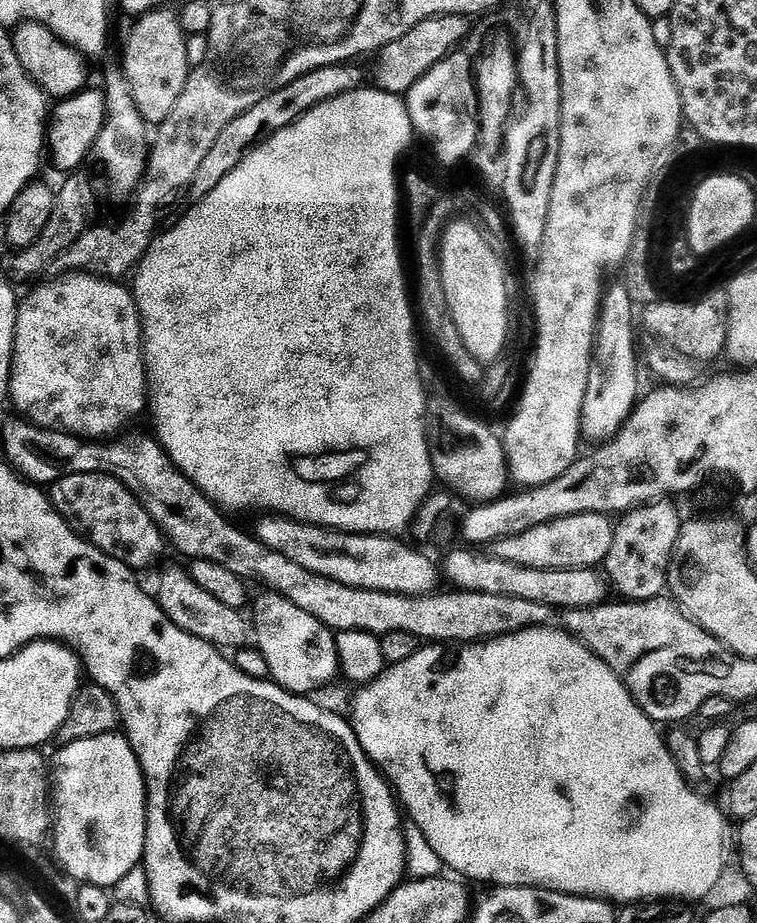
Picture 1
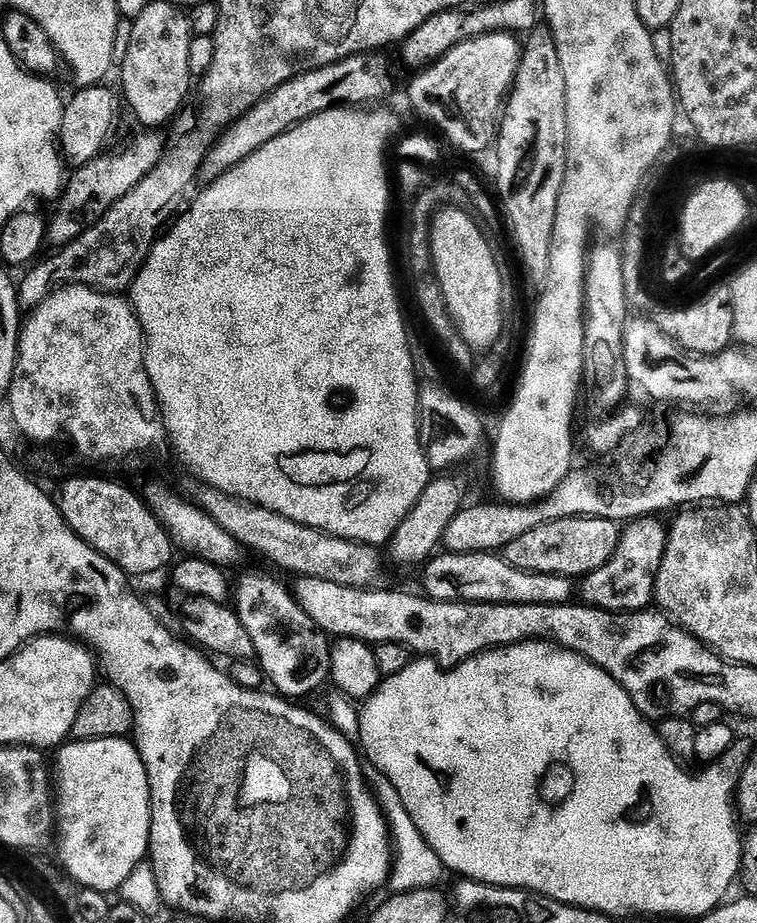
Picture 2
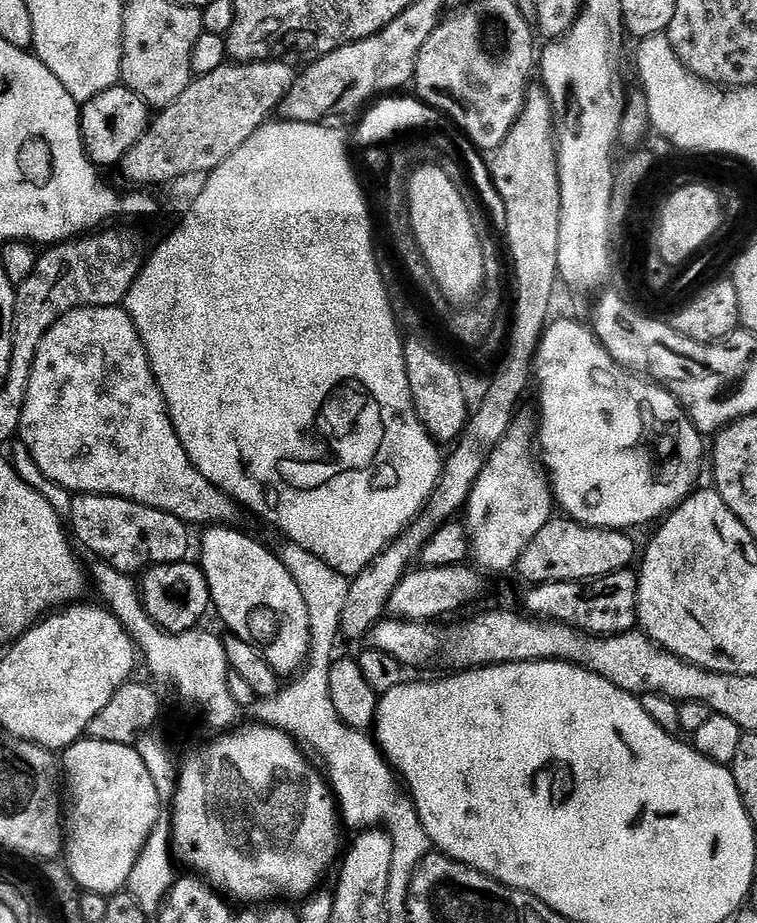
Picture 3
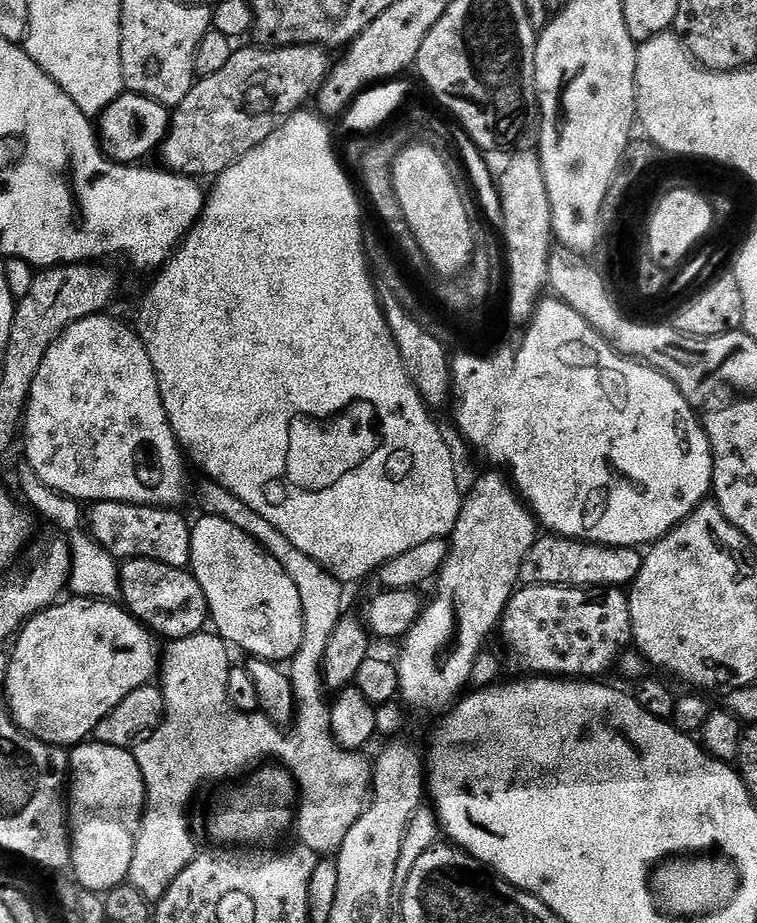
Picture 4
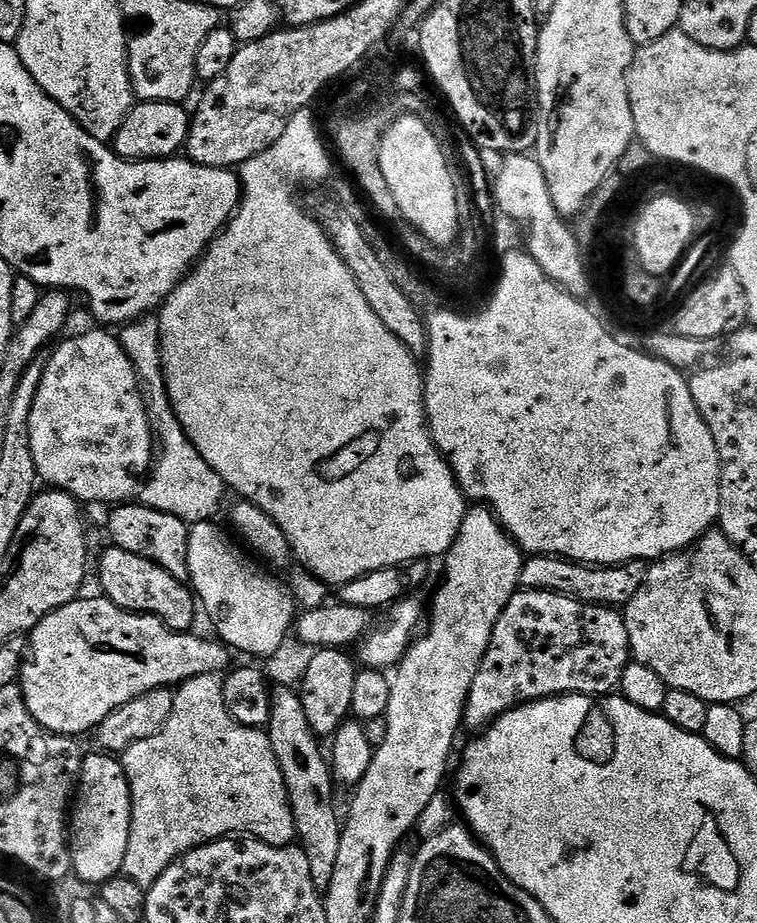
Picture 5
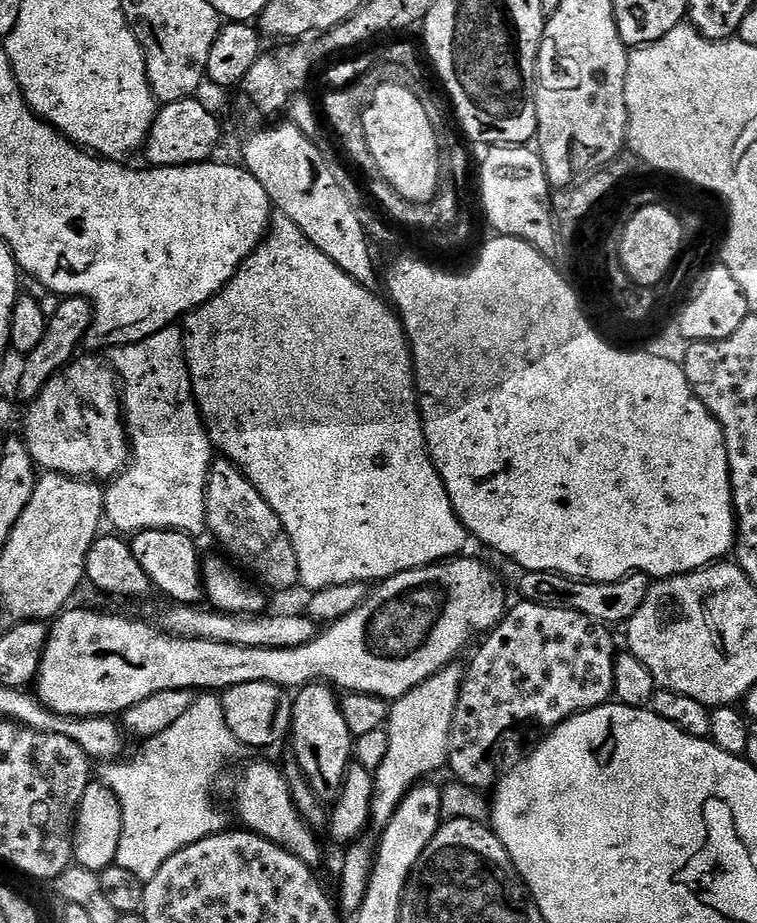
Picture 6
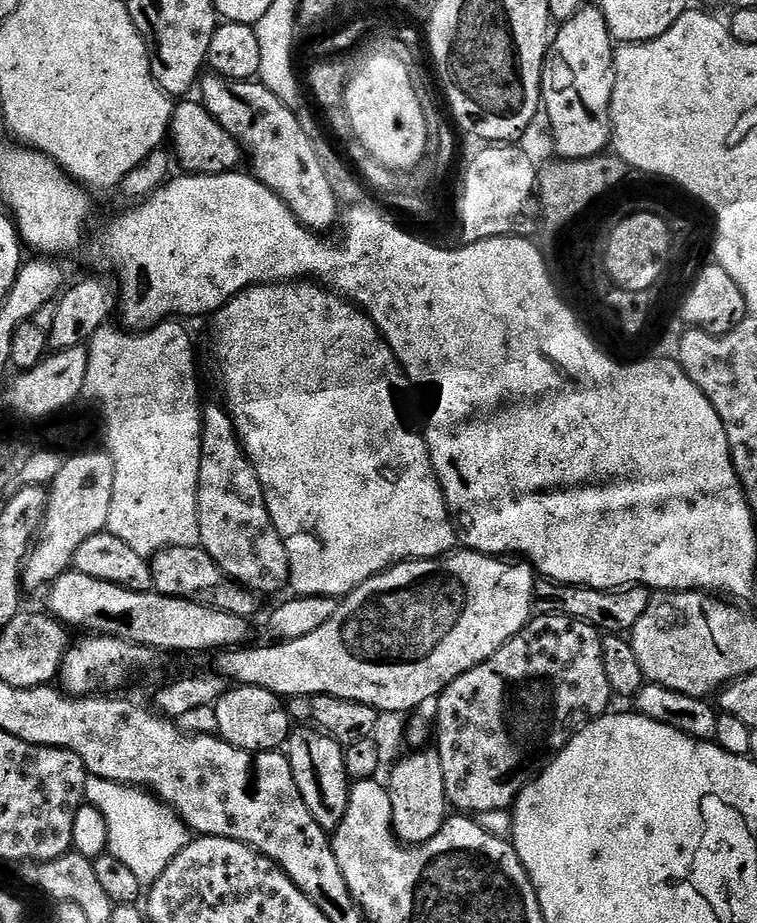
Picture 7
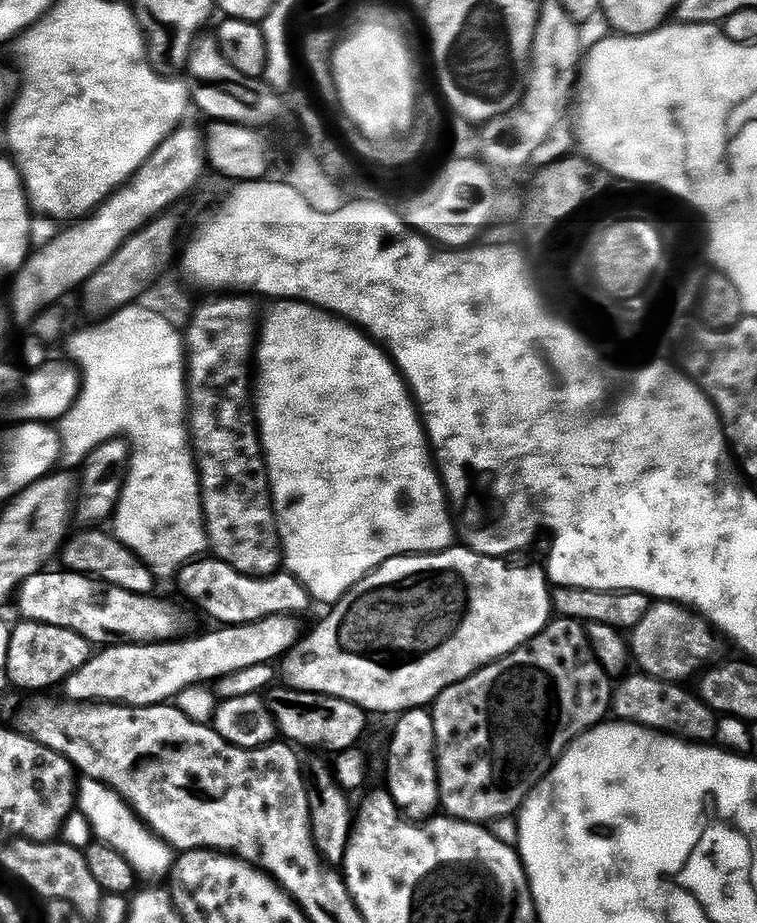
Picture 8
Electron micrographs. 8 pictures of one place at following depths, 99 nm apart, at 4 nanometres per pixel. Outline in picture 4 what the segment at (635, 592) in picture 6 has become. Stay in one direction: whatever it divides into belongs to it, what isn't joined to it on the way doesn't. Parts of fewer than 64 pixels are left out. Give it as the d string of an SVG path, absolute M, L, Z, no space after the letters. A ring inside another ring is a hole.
M555 534L545 537L545 540L544 537L539 539L529 552L522 569L523 575L533 576L536 584L559 584L562 588L585 590L623 589L638 578L644 565L644 556L636 548L609 548L607 544L569 540L566 536Z

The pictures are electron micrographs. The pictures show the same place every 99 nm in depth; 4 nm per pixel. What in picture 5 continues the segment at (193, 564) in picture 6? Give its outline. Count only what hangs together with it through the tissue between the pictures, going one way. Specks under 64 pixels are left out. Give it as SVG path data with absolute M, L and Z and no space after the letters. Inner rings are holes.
M125 502L111 509L112 517L108 520L108 532L112 535L111 543L120 548L129 557L141 556L157 568L163 568L169 577L181 582L188 580L188 534L189 525L179 520L174 514L159 512L147 508L139 502Z

